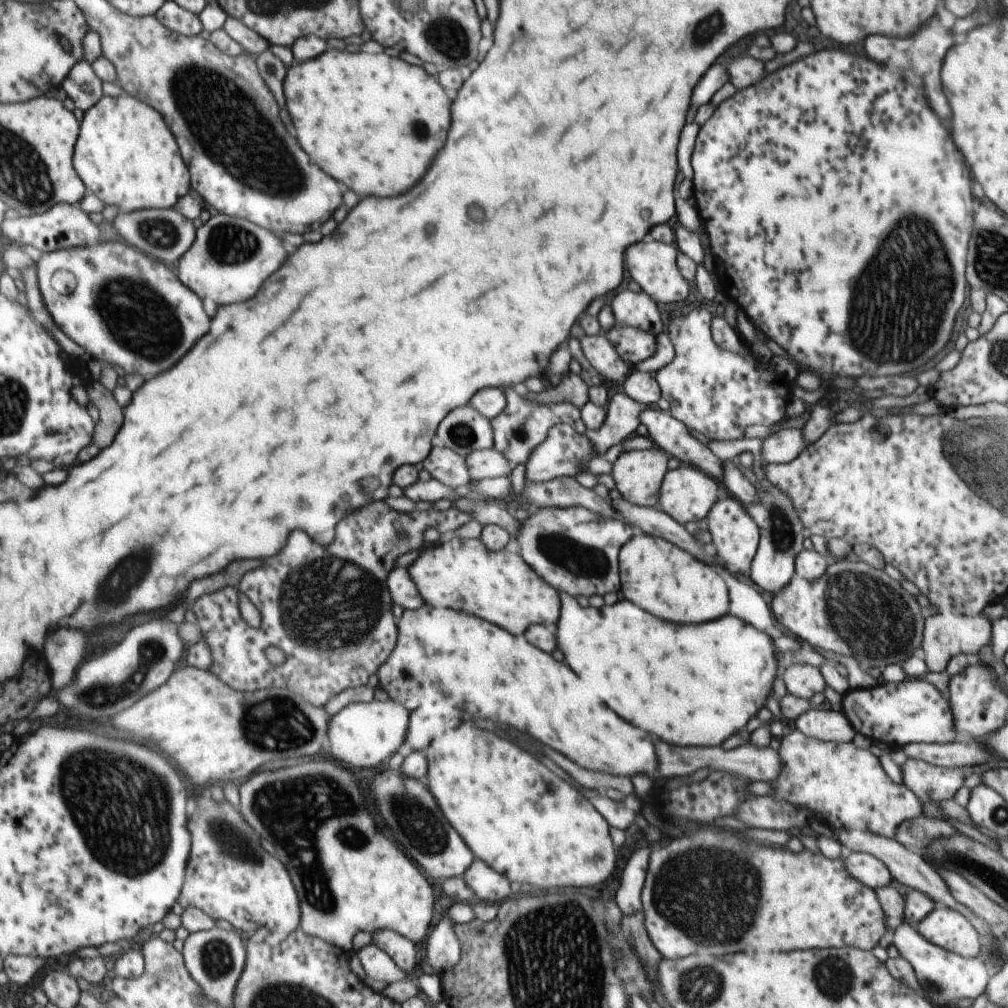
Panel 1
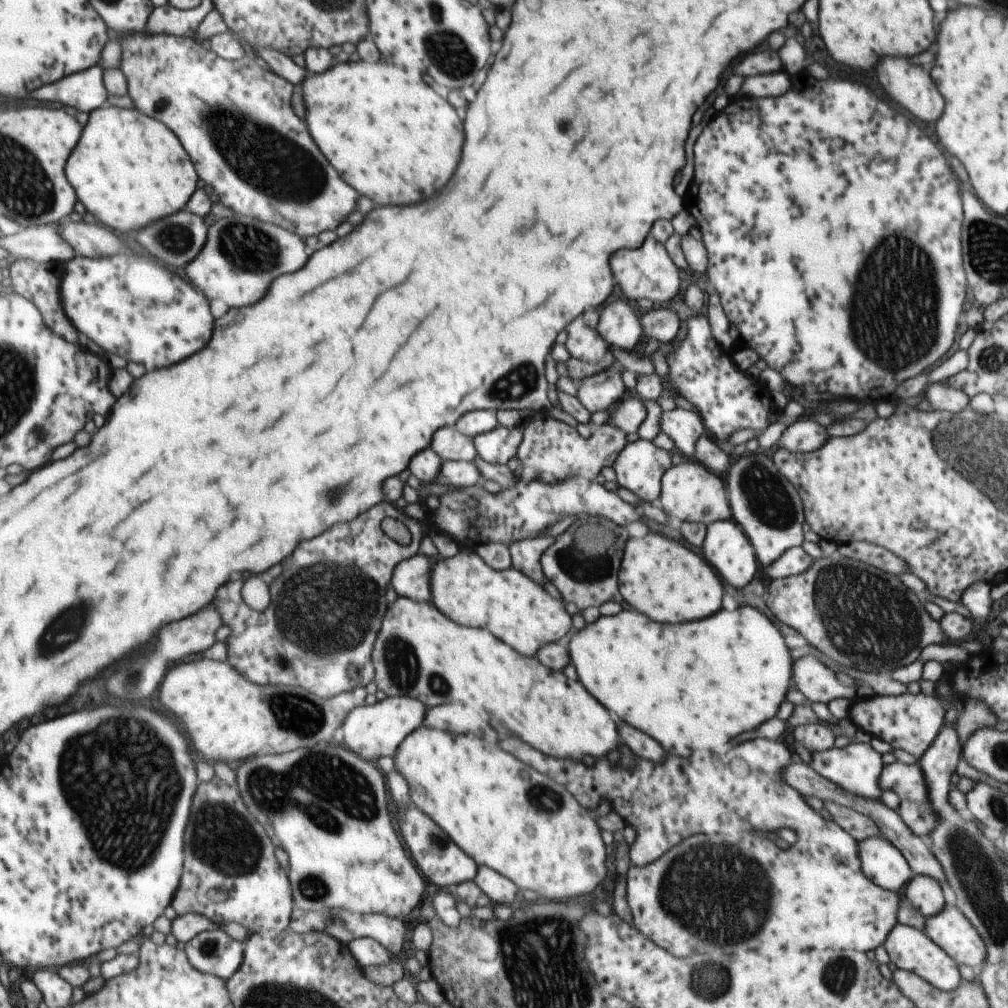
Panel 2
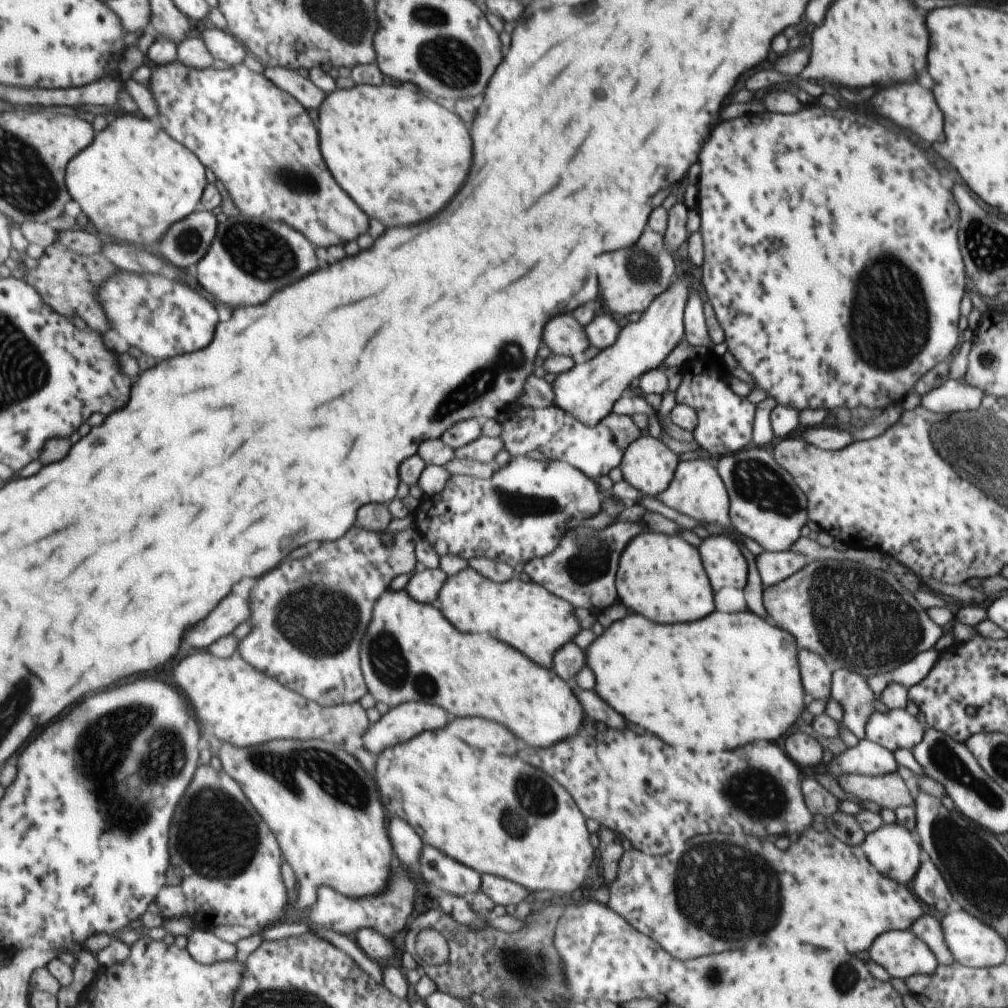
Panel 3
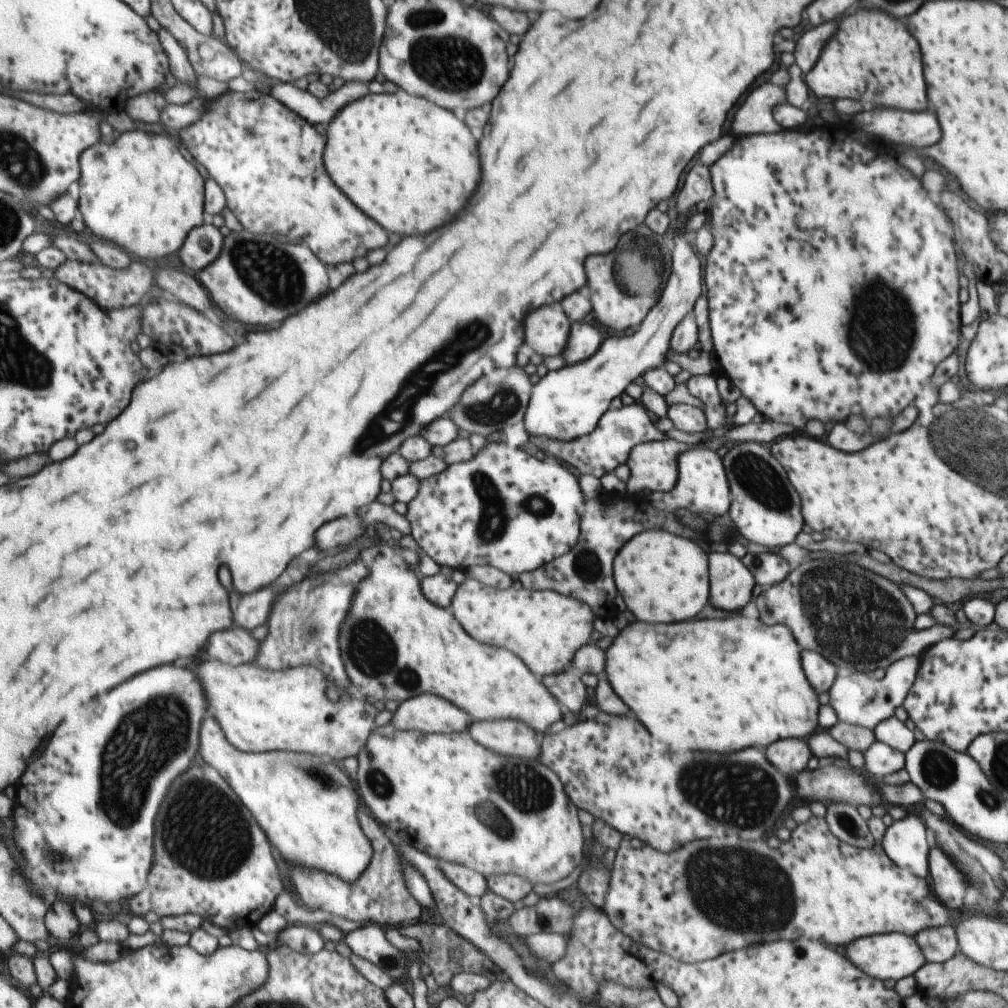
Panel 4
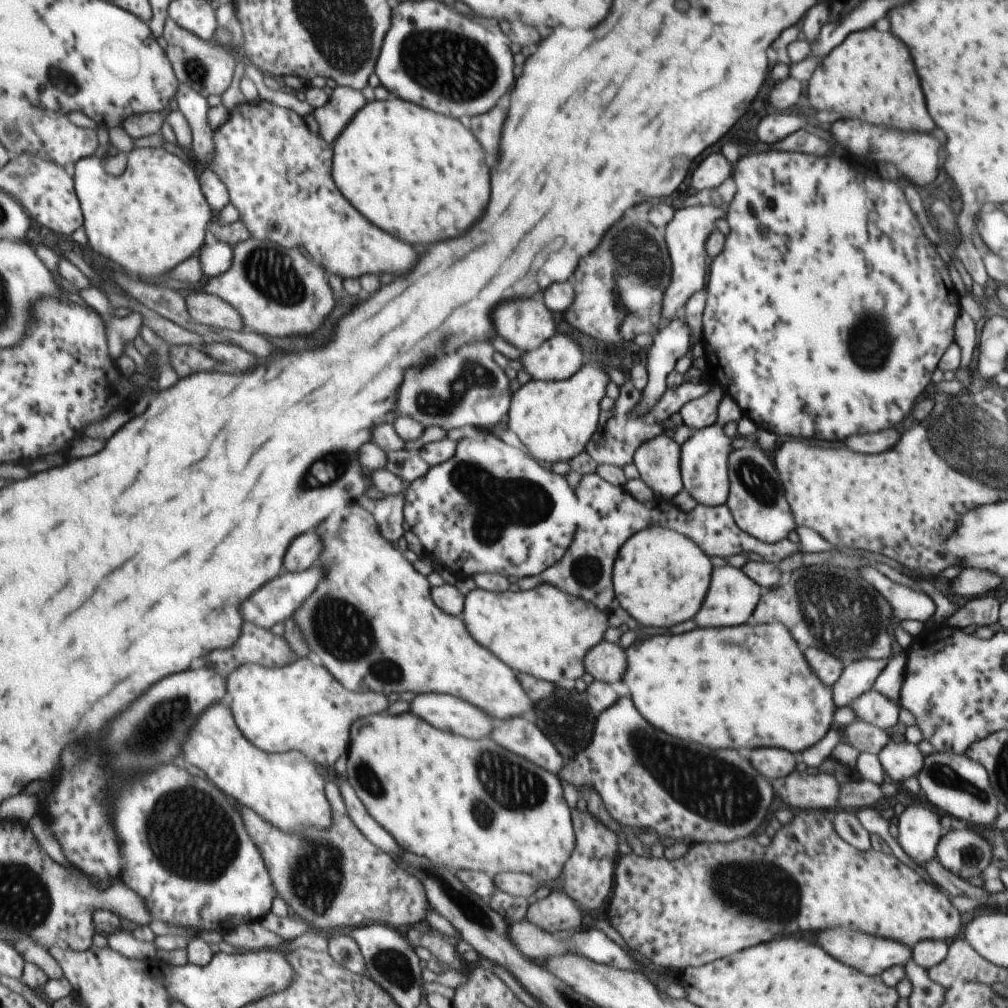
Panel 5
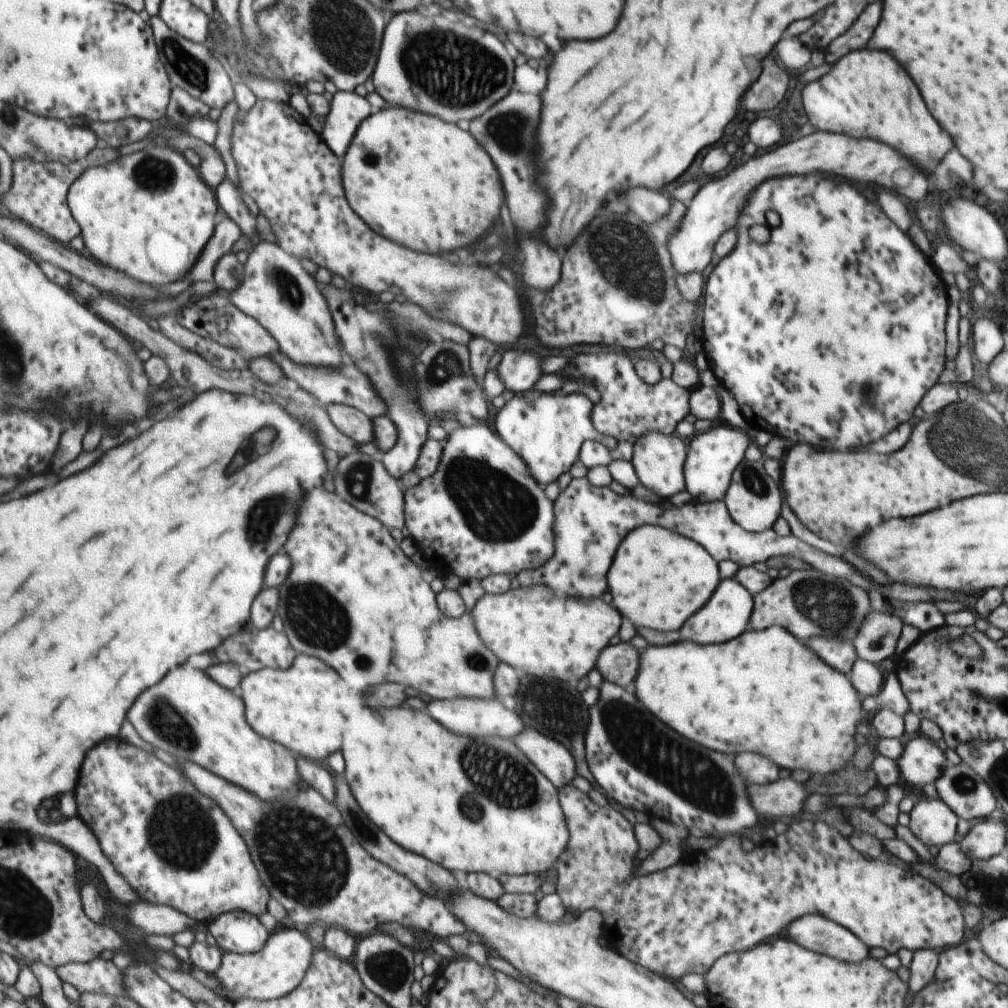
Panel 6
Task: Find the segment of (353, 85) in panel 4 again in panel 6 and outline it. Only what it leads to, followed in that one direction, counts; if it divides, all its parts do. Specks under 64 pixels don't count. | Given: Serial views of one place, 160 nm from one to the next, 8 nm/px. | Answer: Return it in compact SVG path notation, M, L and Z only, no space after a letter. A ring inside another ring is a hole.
M337 91L333 96L331 112L323 120L322 138L330 146L333 156L344 158L347 147L359 123L370 115L371 107L365 97L353 91Z

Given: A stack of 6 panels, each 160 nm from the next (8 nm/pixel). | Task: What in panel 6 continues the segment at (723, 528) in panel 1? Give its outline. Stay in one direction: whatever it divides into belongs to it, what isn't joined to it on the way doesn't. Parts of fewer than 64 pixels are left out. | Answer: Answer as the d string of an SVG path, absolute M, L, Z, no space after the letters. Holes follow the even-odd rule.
M734 578L723 579L719 585L719 592L711 597L711 604L699 611L699 616L691 616L691 624L683 624L678 628L681 640L695 640L695 644L719 644L739 636L747 630L747 620L751 612L751 596L745 586L740 585Z

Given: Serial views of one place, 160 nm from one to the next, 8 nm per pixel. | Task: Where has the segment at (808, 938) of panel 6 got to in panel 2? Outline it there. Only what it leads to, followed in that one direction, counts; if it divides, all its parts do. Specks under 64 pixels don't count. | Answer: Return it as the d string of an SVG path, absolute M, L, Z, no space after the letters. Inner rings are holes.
M898 924L882 945L889 960L895 964L897 969L916 974L920 979L942 991L950 991L961 986L955 960L943 952L943 949L939 948L925 932Z

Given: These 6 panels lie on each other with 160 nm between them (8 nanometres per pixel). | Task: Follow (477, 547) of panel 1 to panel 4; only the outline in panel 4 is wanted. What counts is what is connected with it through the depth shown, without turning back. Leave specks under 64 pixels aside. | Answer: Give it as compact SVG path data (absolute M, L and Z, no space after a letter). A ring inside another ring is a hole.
M469 577L456 585L449 608L455 614L455 620L459 620L459 624L463 624L463 628L475 636L475 640L511 648L511 652L515 652L515 656L523 656L523 660L527 660L527 664L531 664L541 678L545 674L557 674L572 664L575 651L587 644L593 628L592 609L567 594L513 586L496 589Z

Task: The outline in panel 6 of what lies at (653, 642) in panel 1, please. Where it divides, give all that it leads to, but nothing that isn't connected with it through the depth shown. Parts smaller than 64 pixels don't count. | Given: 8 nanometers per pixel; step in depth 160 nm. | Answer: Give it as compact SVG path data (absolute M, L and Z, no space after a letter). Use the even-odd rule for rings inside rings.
M771 626L763 632L745 632L743 636L737 636L735 640L729 640L727 644L717 644L717 646L697 646L697 644L691 644L691 642L677 642L677 644L661 646L661 648L655 646L649 648L648 646L645 650L640 651L639 666L633 680L635 685L634 695L653 716L663 720L669 728L675 728L675 732L683 732L683 736L687 736L689 740L695 740L697 744L703 744L705 748L717 750L717 752L723 752L723 754L755 752L759 756L767 756L769 760L775 760L775 764L779 764L779 768L785 768L785 770L807 770L807 772L817 772L817 774L835 772L835 770L841 770L855 754L856 742L854 736L856 728L865 718L865 713L861 707L863 697L851 684L848 675L844 675L831 665L827 666L825 662L821 662L803 644L807 644L807 642L795 640L781 626Z

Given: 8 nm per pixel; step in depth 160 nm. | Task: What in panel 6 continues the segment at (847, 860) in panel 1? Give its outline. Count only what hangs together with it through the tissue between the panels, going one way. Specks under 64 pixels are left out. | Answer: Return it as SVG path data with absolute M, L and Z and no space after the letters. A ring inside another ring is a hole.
M925 799L913 805L909 812L910 831L928 848L929 845L942 846L957 837L958 815L941 799Z

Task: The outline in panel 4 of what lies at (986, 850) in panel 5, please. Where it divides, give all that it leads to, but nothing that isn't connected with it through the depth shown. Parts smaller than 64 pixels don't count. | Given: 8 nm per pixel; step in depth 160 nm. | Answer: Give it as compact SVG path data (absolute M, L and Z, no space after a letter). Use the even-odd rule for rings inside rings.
M934 843L930 850L930 888L939 902L946 904L947 908L961 906L963 893L968 887L965 873Z

